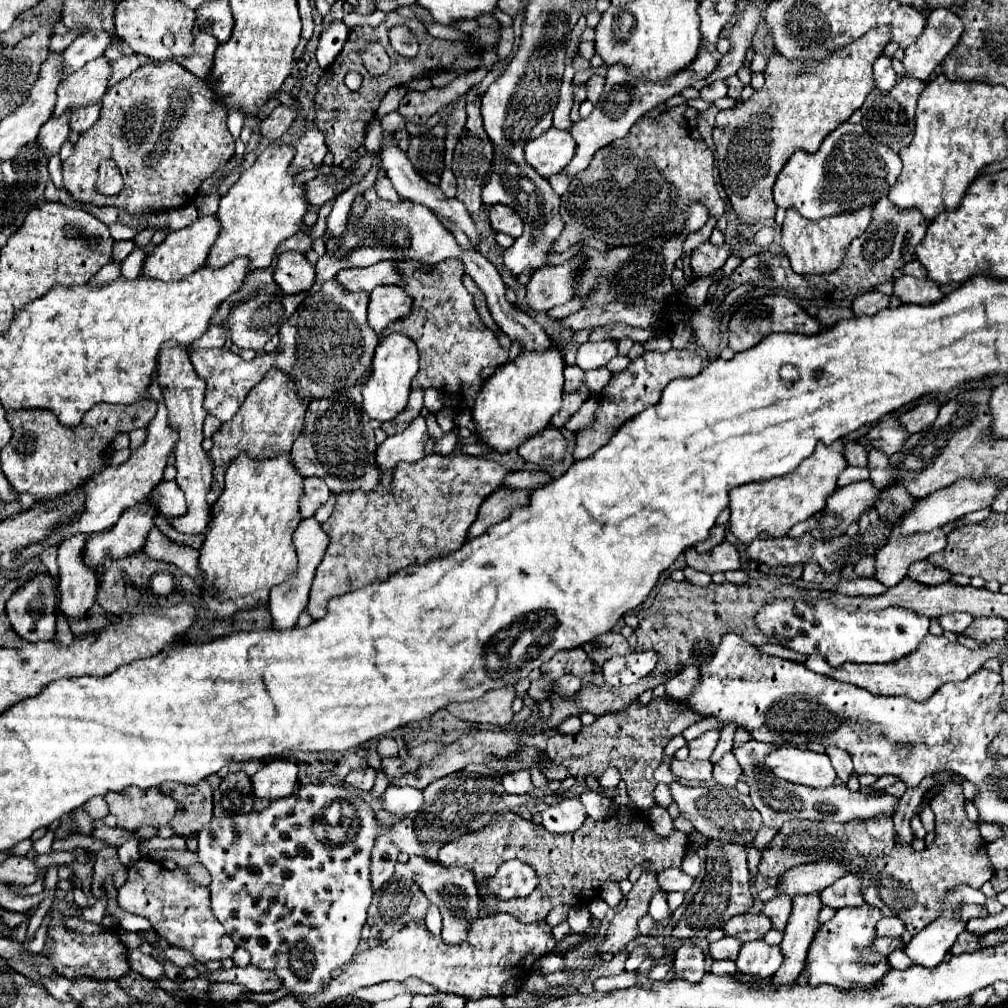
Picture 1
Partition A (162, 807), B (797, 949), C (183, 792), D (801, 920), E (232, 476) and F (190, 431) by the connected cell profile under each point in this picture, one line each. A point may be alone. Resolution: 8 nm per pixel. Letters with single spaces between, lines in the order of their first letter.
A
B D
C
E
F

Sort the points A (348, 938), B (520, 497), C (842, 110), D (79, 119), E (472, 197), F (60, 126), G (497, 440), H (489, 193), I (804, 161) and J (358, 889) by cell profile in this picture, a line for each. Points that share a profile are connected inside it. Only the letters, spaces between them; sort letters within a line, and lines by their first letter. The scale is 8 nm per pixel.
A J
B
C
D
E
F
G
H
I

